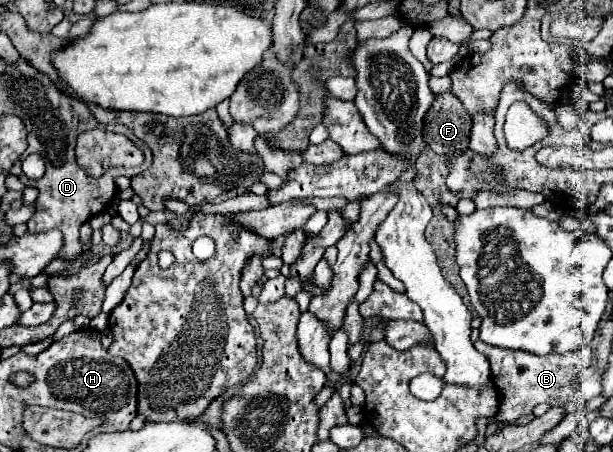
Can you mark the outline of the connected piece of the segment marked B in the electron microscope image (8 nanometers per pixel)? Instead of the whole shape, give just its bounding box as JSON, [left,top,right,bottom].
[474,340,592,422]

